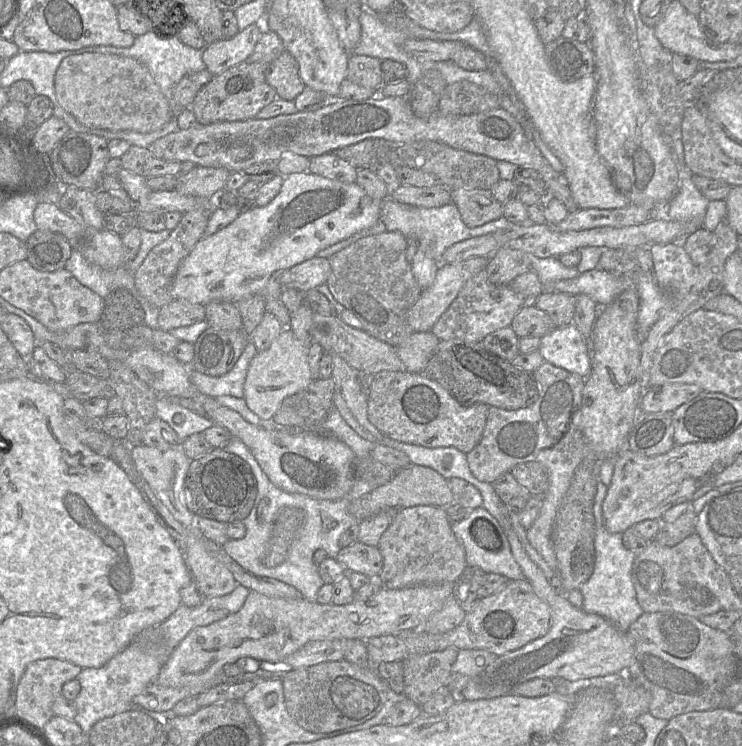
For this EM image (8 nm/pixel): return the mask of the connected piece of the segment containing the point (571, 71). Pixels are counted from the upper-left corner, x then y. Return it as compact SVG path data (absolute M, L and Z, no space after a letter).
M560 37L545 45L548 65L564 82L572 82L595 72L594 52L586 42Z

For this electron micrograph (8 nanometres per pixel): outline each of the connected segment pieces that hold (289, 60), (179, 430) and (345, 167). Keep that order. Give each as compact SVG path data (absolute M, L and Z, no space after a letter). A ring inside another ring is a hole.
M286 50L267 64L265 77L276 91L277 98L283 100L294 101L305 88L299 75L299 65Z
M159 399L156 402L156 417L167 422L181 441L192 434L203 433L206 429L215 425L207 417L183 406Z
M332 153L309 158L308 172L343 183L353 183L357 176L355 167Z

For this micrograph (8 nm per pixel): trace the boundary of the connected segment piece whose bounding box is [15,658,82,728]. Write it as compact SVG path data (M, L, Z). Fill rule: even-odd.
M45 658L28 664L16 689L15 714L21 716L27 722L44 728L54 716L52 705L62 696L63 685L81 672L82 668L67 661Z

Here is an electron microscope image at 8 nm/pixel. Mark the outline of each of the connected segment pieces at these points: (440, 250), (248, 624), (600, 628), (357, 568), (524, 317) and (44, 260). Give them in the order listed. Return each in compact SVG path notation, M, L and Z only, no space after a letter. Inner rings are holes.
M391 198L382 200L379 219L385 224L386 231L398 231L406 239L416 240L418 245L421 245L425 250L429 250L431 256L440 265L443 264L445 250L453 244L485 234L503 233L515 225L501 216L484 225L468 227L462 221L460 213L453 203L440 207L417 208L398 203Z
M455 583L432 585L415 585L402 589L381 588L380 591L366 601L354 599L346 605L319 604L317 601L302 599L270 598L255 591L250 591L245 603L239 611L207 626L196 627L172 650L162 665L156 684L181 688L186 686L204 685L223 667L233 664L241 658L253 658L259 661L259 669L263 664L277 664L295 653L311 641L360 639L367 641L374 637L398 634L403 630L421 629L425 621L440 610L445 601L453 597Z
M511 528L506 531L506 536L524 578L529 581L537 596L549 605L551 626L543 637L498 656L484 671L468 682L457 698L473 701L513 694L518 685L535 678L552 680L560 677L574 684L584 685L613 683L613 678L626 672L634 657L634 645L627 633L620 631L604 617L586 613L573 606L567 600L566 594L557 594L542 570L527 555L516 532Z
M359 541L341 548L336 560L347 572L362 573L370 579L377 579L383 567L383 556L378 547Z
M525 305L513 318L510 327L518 338L543 337L556 329L548 314L534 305Z
M38 229L27 239L26 248L26 260L45 272L63 269L73 250L61 233Z

